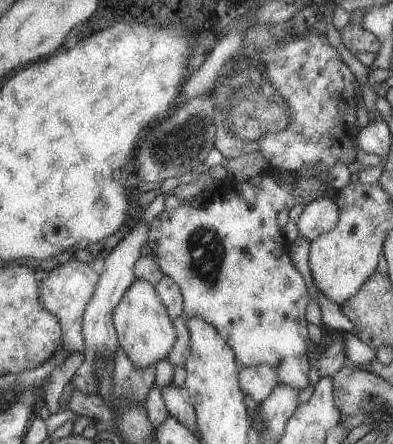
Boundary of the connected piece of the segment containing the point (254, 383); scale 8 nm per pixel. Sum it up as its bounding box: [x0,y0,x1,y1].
[240,364,279,405]

